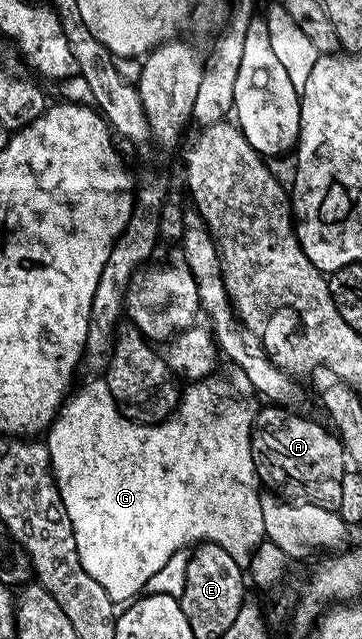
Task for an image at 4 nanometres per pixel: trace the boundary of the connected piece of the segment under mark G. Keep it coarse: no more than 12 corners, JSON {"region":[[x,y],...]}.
{"region":[[241,371],[160,424],[91,379],[45,433],[81,566],[130,602],[265,540]]}

